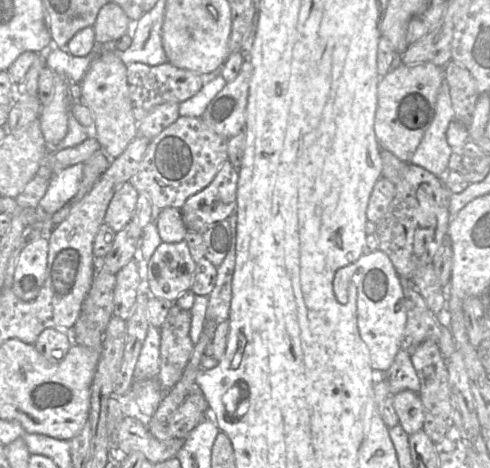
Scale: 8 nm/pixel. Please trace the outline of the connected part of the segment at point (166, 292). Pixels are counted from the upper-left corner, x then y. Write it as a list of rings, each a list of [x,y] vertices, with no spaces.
[[[186,241],[162,242],[147,263],[138,263],[142,287],[151,296],[174,303],[181,294],[191,290],[196,262]]]

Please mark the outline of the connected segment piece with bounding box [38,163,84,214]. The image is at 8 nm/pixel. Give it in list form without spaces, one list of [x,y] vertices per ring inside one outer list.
[[[84,163],[70,166],[53,174],[38,207],[53,214],[64,207],[77,193],[83,177]]]

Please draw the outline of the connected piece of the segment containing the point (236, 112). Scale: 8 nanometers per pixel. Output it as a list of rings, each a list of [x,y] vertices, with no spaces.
[[[245,58],[236,79],[227,83],[211,100],[201,116],[216,134],[230,139],[244,130],[249,85],[253,67]]]

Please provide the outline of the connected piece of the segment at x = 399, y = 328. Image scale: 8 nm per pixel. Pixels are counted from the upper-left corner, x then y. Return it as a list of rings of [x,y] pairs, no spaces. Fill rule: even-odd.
[[[381,250],[362,255],[355,263],[342,268],[357,287],[357,318],[361,339],[370,353],[373,370],[386,372],[401,349],[407,321],[405,299],[401,279],[389,257]]]

